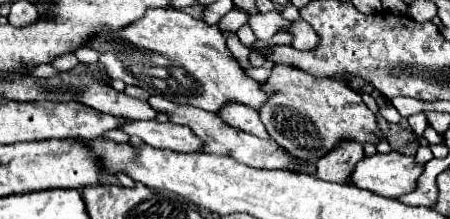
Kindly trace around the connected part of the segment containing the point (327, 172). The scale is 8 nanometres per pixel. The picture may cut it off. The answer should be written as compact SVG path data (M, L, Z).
M341 143L341 147L335 147L335 151L331 151L331 155L325 155L317 161L317 177L321 181L331 183L349 183L351 173L357 161L361 159L363 159L363 145Z

